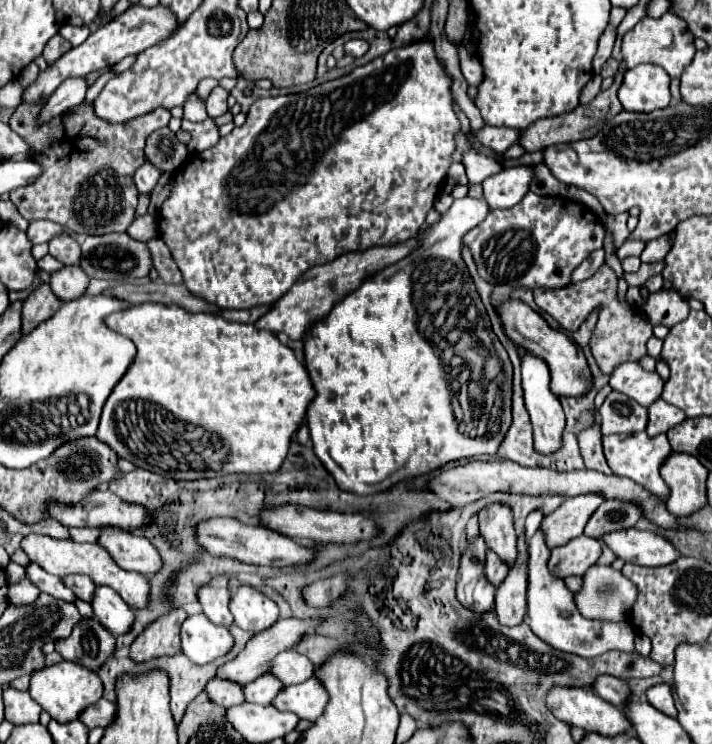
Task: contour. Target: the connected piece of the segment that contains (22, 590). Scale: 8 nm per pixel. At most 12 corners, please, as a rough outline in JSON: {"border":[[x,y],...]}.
{"border":[[27,582],[9,584],[9,602],[29,606],[39,590]]}

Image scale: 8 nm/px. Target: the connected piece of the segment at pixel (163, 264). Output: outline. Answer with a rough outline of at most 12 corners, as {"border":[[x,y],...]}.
{"border":[[147,240],[151,260],[165,284],[183,284],[167,246]]}

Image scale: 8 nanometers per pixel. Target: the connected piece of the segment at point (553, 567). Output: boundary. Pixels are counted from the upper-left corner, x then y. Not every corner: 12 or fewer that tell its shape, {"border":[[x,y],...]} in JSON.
{"border":[[581,534],[551,550],[555,578],[583,576],[601,542]]}

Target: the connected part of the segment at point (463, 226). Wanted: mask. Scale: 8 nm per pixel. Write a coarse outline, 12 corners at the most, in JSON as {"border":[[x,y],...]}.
{"border":[[483,198],[311,324],[307,426],[341,490],[495,454],[421,332],[481,304]]}

